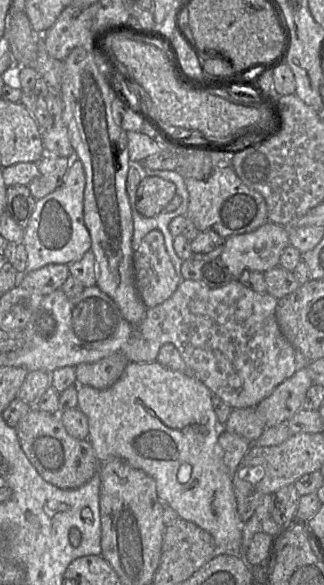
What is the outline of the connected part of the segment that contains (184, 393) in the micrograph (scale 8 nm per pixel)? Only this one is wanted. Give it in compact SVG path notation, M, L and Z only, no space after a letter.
M156 360L129 362L121 377L107 389L78 385L77 408L88 418L88 441L100 462L117 457L144 471L155 480L160 501L167 503L179 518L207 531L219 552L241 556L243 522L237 513L232 475L223 462L218 444L220 425L212 405L212 393L203 382L166 368Z

